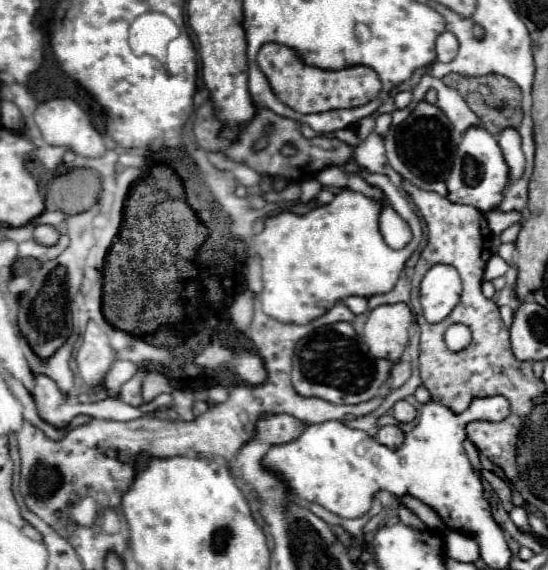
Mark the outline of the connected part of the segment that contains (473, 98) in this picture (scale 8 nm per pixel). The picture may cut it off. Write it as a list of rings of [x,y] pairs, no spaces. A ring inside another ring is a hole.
[[[449,73],[443,77],[443,83],[457,89],[461,93],[461,97],[469,103],[469,107],[479,115],[479,119],[483,121],[483,127],[491,133],[491,135],[499,135],[503,133],[507,127],[519,129],[521,119],[523,119],[523,109],[521,109],[521,89],[509,81],[507,77],[501,75],[483,75],[483,77],[463,77],[457,73]],[[479,85],[489,89],[489,95],[481,95],[479,93]]]

